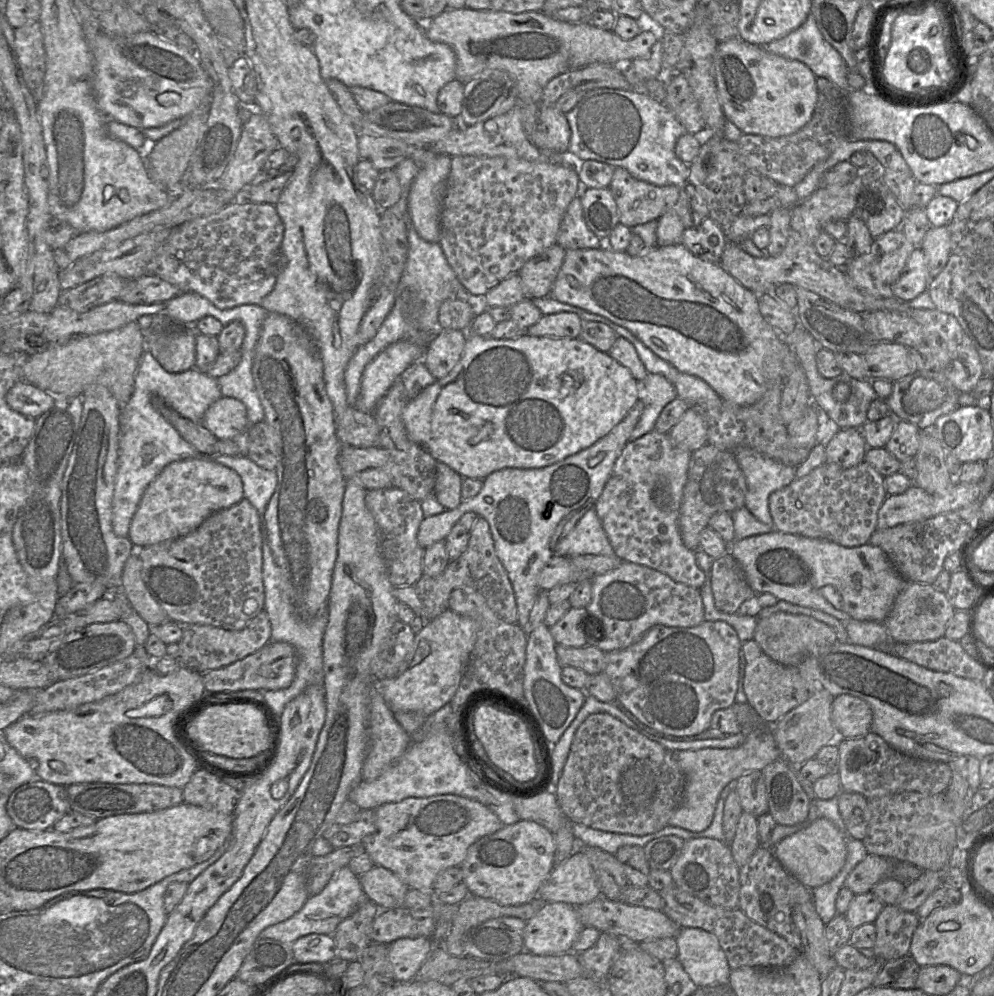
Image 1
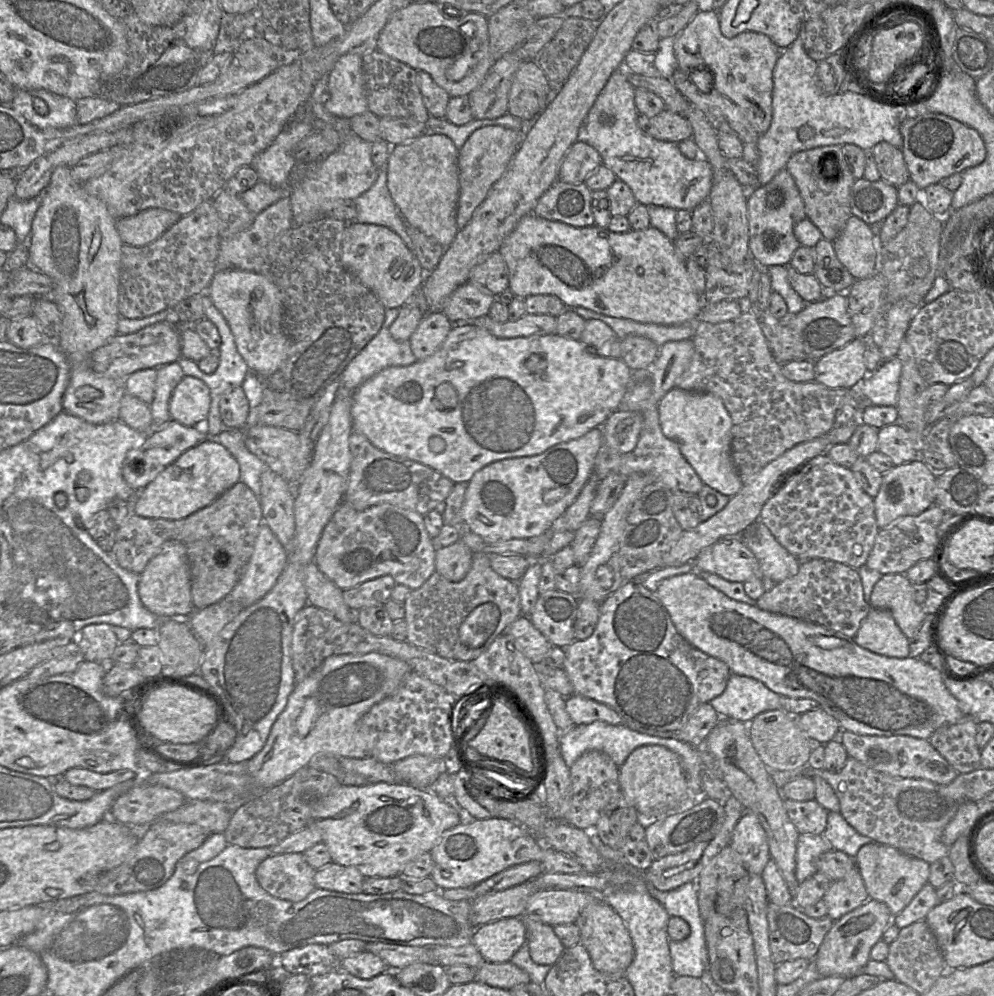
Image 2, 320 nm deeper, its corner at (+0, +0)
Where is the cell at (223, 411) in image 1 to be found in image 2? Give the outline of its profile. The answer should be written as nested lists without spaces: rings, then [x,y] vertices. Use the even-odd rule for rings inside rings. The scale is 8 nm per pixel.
[[[185,375],[169,401],[171,420],[189,427],[205,424],[211,404],[210,390],[200,379]]]

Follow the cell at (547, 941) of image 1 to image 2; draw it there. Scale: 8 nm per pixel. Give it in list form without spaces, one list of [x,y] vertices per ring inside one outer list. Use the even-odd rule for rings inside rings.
[[[506,918],[476,927],[472,943],[487,962],[505,963],[527,941],[527,928],[522,918]]]

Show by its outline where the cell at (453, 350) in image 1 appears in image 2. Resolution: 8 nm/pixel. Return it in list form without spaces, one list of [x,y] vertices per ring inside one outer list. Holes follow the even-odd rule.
[[[441,311],[428,312],[409,339],[416,359],[424,360],[433,355],[453,326],[454,324]]]

